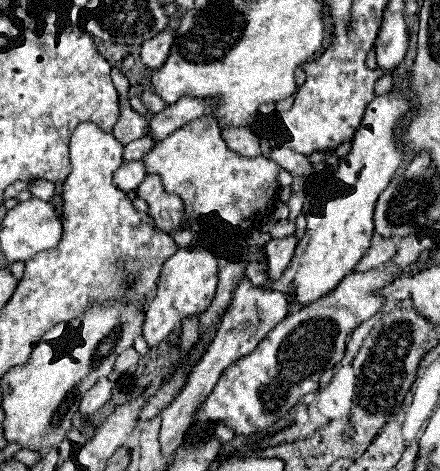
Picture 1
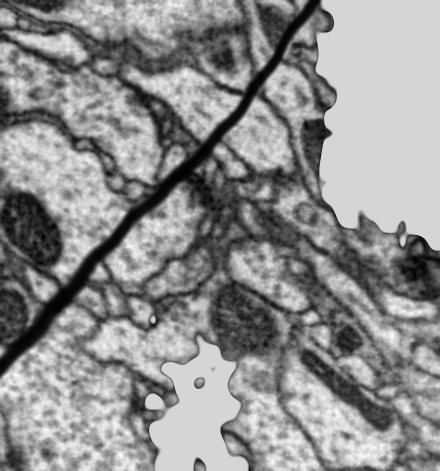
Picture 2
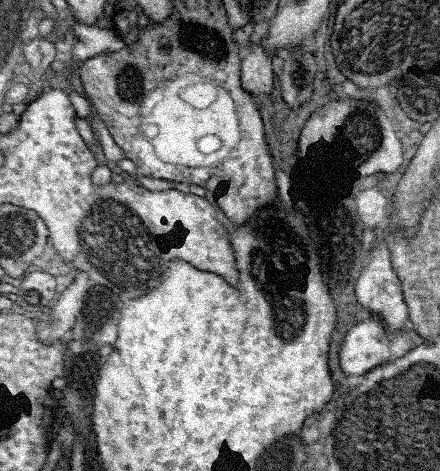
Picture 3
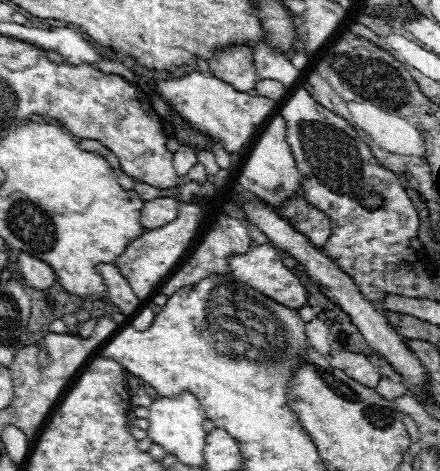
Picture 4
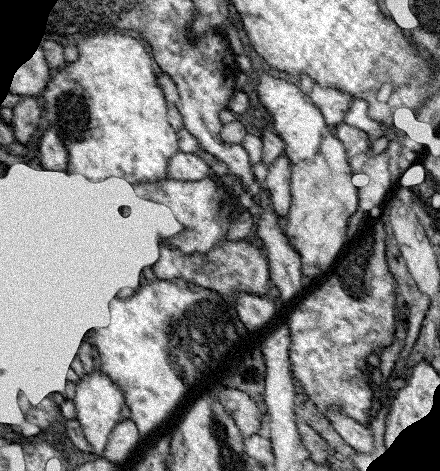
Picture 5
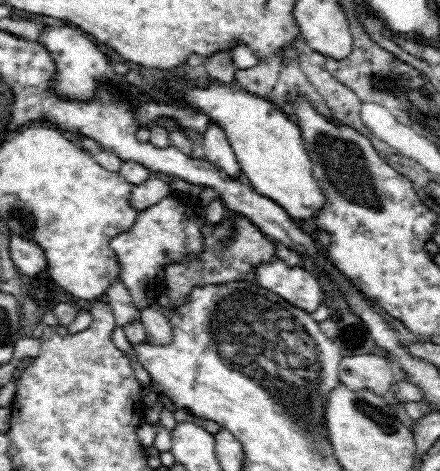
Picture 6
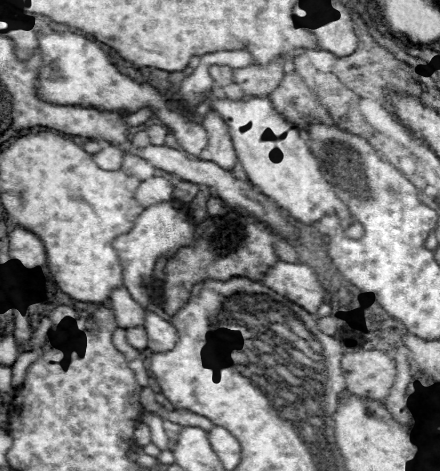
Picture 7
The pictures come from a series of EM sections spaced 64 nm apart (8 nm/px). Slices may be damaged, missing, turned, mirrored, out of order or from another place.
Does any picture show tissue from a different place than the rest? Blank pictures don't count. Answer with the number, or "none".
3

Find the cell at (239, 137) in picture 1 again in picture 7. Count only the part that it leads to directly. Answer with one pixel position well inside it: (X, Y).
(152, 191)

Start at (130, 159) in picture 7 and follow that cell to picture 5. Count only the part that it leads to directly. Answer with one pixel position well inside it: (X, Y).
(188, 144)

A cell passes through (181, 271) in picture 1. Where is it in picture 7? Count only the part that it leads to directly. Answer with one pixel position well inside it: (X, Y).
(298, 283)

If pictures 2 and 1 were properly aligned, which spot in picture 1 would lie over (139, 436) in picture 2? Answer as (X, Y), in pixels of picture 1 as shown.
(3, 192)

